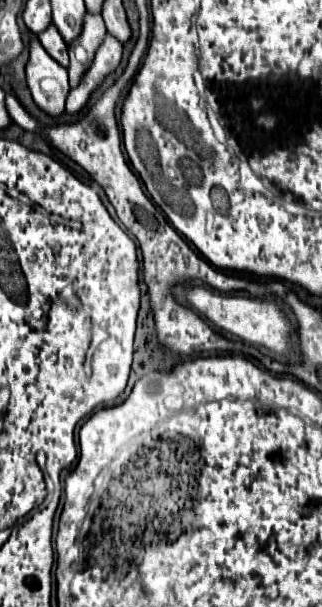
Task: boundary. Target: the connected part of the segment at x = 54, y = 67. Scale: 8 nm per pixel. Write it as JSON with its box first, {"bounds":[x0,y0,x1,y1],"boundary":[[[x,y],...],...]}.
{"bounds":[25,34,69,116],"boundary":[[[29,34],[29,62],[25,70],[27,86],[35,104],[43,112],[59,116],[65,110],[65,98],[69,88],[67,70],[45,52],[35,34]]]}

